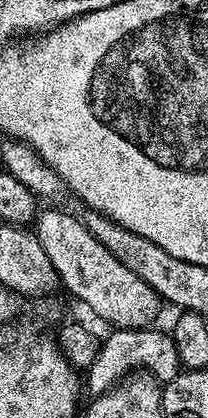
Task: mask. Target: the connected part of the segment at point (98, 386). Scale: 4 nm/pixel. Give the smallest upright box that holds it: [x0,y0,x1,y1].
[86,326,182,397]

